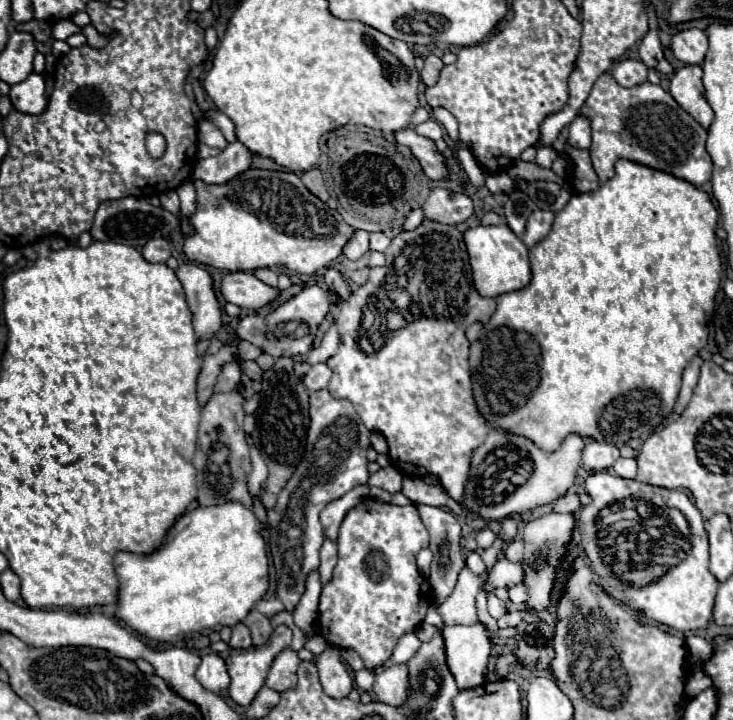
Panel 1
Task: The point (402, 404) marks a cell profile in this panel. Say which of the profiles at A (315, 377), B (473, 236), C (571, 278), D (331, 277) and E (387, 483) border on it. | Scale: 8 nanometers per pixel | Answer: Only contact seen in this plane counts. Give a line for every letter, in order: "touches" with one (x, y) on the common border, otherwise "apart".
A: touches (331, 373)
B: touches (471, 271)
C: touches (472, 389)
D: touches (348, 295)
E: touches (398, 469)

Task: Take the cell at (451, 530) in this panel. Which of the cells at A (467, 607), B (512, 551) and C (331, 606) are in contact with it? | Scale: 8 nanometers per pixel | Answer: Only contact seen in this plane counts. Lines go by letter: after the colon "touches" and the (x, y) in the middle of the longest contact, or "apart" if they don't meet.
A: touches (453, 588)
B: apart
C: touches (424, 525)

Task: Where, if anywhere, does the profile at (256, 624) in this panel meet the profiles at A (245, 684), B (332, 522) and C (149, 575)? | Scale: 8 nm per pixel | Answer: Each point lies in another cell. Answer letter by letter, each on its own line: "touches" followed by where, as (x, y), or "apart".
A: touches (266, 641)
B: apart
C: touches (248, 613)

